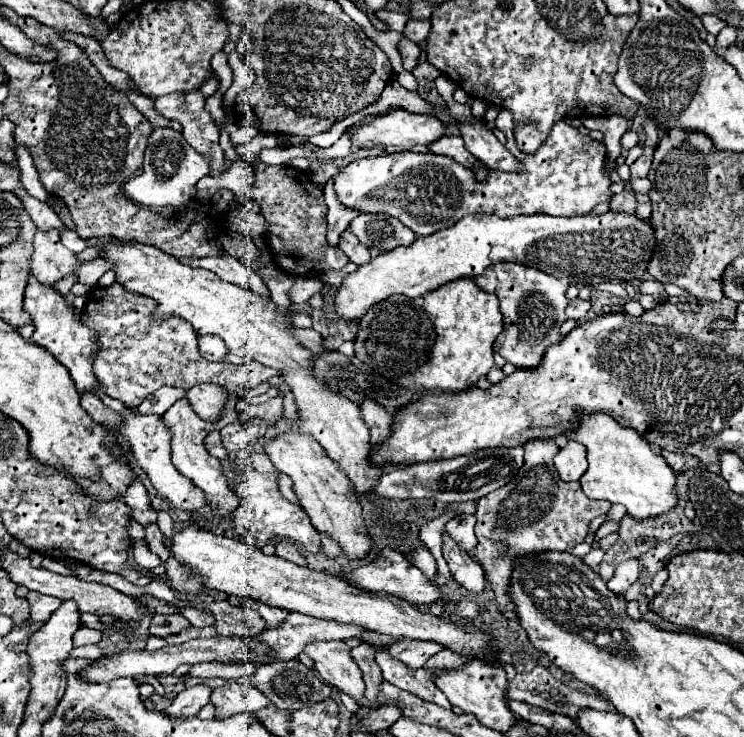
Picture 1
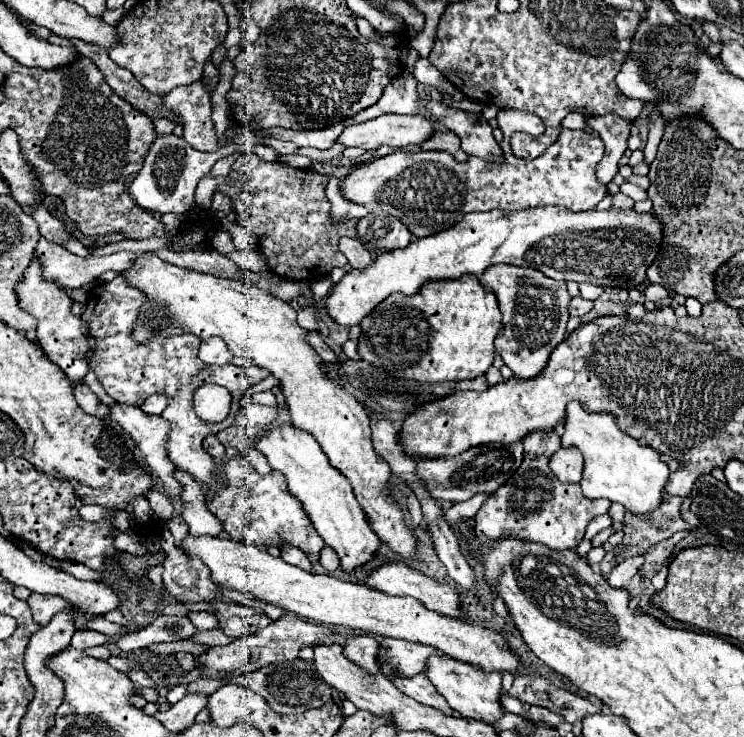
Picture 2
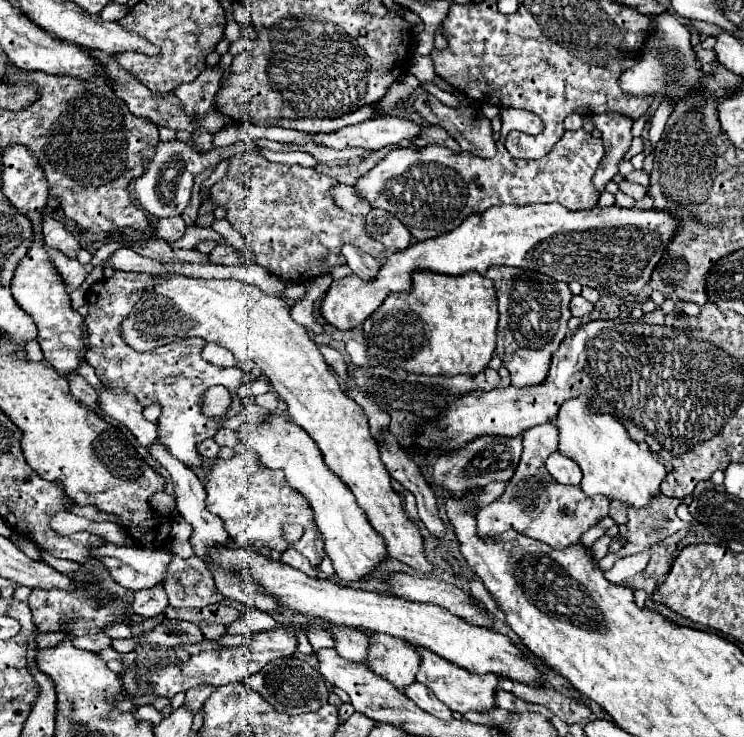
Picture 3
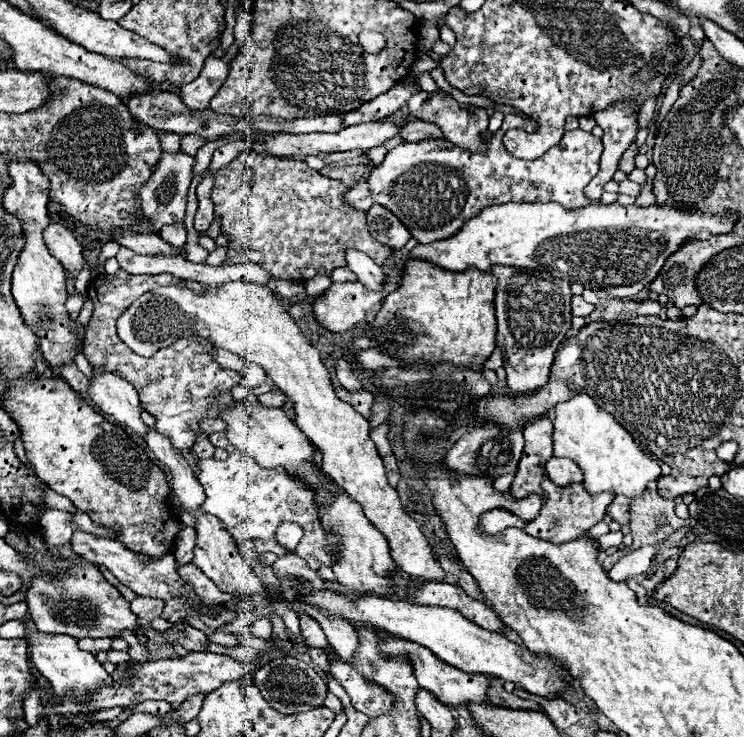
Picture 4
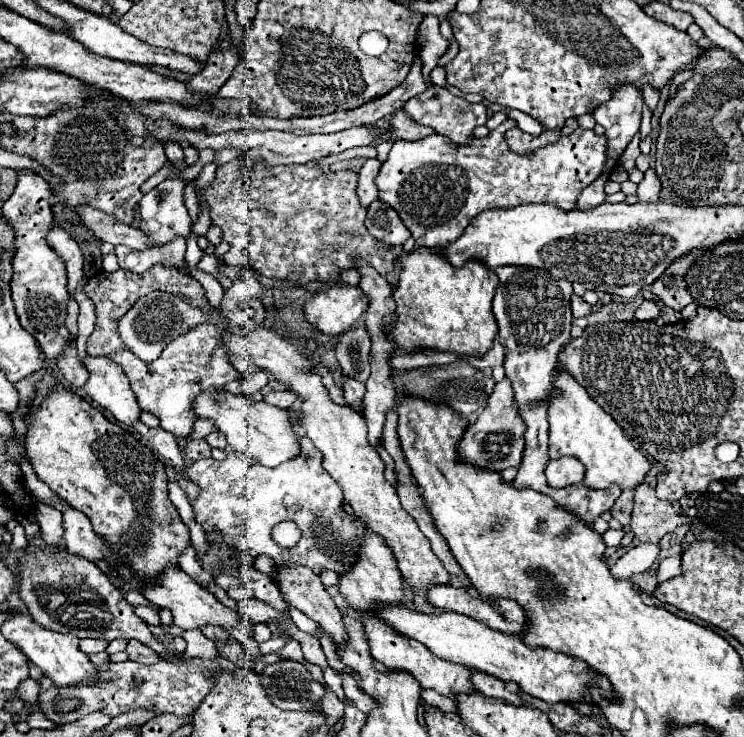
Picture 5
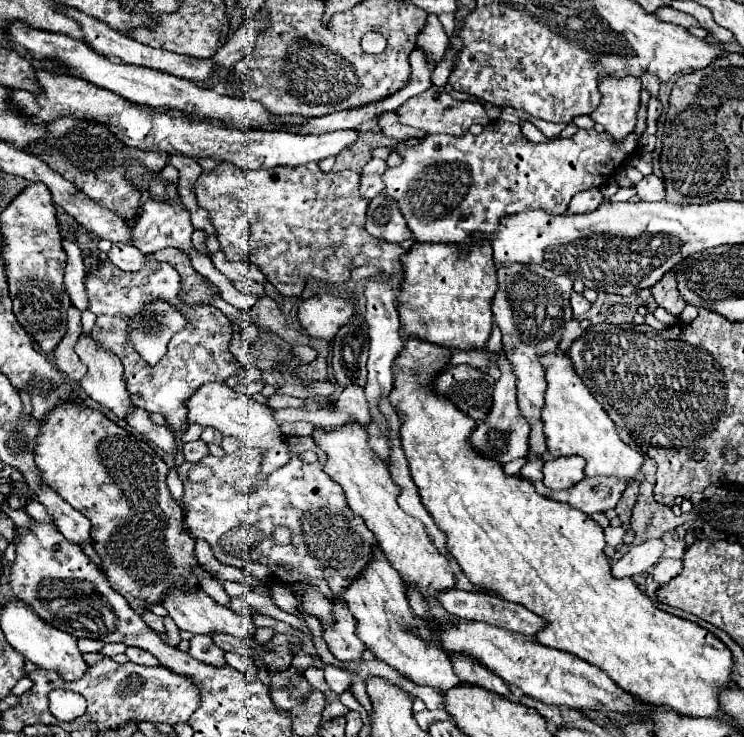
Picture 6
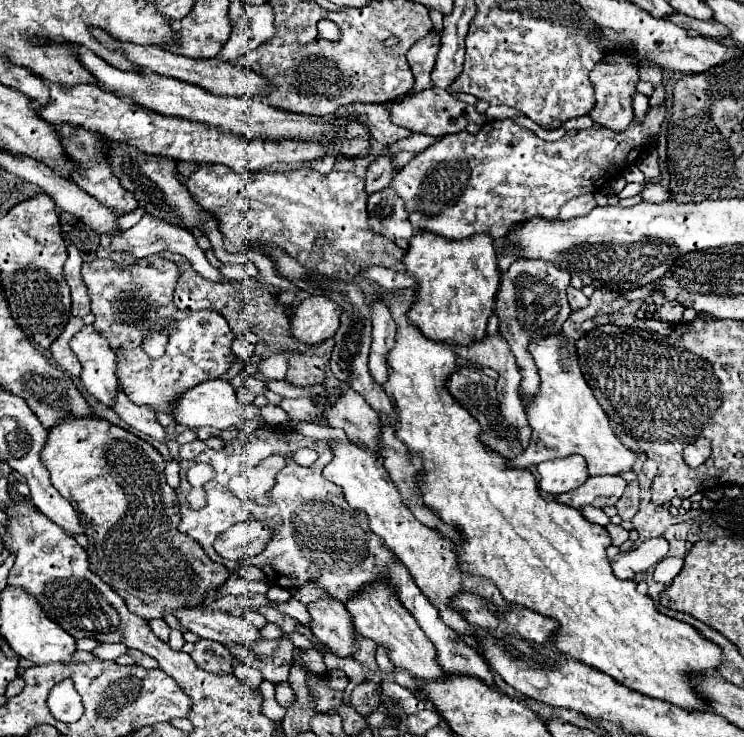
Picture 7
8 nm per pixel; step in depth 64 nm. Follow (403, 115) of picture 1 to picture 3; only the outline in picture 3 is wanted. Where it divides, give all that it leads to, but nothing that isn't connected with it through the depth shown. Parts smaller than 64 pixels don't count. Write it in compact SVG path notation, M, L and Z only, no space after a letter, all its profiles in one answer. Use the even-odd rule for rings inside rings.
M378 116L354 126L346 126L338 132L316 134L316 142L336 150L364 148L374 152L374 150L380 150L382 146L400 144L402 140L414 140L420 136L422 130L424 130L422 124L408 118Z

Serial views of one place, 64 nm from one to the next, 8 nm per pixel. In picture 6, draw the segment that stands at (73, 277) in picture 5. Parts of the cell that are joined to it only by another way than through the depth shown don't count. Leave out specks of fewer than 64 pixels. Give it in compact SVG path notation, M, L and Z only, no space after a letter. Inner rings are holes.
M62 240L62 248L68 256L66 260L66 274L64 274L64 286L66 286L66 292L70 294L70 300L72 304L78 308L78 310L84 310L88 308L88 298L86 298L86 290L84 290L84 264L82 264L82 254L80 254L80 248L70 242L70 240Z

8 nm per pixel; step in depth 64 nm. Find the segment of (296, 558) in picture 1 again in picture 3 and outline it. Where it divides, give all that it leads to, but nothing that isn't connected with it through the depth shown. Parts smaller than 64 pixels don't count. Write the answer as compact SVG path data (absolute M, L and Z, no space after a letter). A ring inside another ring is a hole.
M288 548L286 552L282 552L280 560L282 560L284 564L292 566L292 568L300 568L300 570L302 570L304 574L308 574L308 576L318 576L316 570L312 568L312 564L308 564L308 558L302 556L302 554L300 554L298 550L294 550L294 548Z

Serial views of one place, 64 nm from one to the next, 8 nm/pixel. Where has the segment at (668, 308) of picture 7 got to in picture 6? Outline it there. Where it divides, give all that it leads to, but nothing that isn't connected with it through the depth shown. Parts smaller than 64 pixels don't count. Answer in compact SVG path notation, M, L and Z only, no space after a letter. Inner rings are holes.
M674 270L672 272L666 272L662 276L660 282L656 282L652 288L650 288L654 300L658 306L666 308L668 312L672 314L680 314L686 306L686 300L684 296L680 296L680 292L676 292L676 276L674 276Z

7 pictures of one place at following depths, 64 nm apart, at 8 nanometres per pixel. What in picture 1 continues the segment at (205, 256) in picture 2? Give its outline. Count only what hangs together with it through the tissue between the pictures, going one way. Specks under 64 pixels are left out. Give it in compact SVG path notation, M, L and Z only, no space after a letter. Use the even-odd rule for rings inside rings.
M206 256L206 258L180 258L182 264L190 264L190 266L198 266L204 270L210 270L214 274L218 274L222 280L238 284L250 292L256 292L258 296L270 298L270 292L266 288L266 284L262 282L262 278L250 270L246 264L242 264L240 260L232 258L232 256Z

